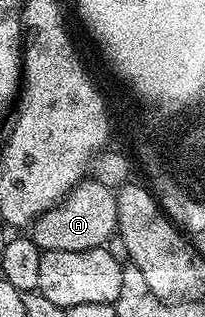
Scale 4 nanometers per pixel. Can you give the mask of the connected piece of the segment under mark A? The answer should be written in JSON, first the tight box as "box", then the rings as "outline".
{"box":[29,180,119,252],"outline":[[[84,180],[74,186],[56,206],[35,219],[29,236],[42,251],[85,252],[106,247],[107,241],[119,229],[115,196],[116,191],[112,187],[94,180]]]}

